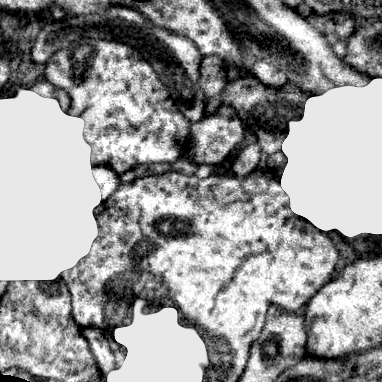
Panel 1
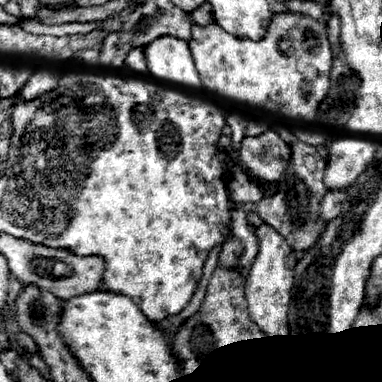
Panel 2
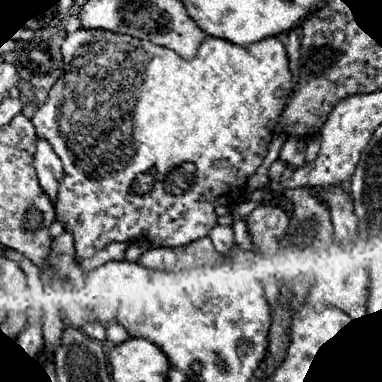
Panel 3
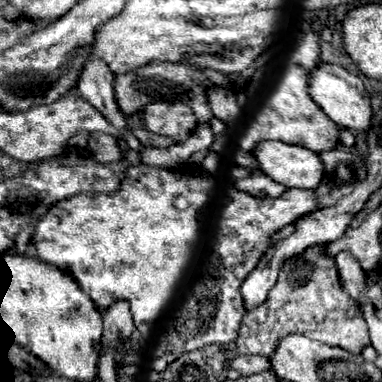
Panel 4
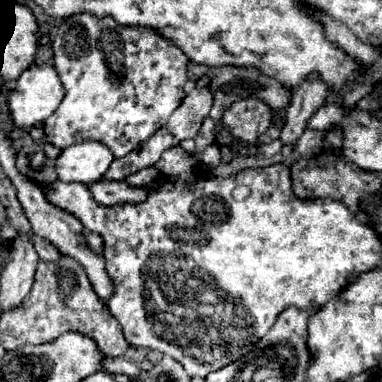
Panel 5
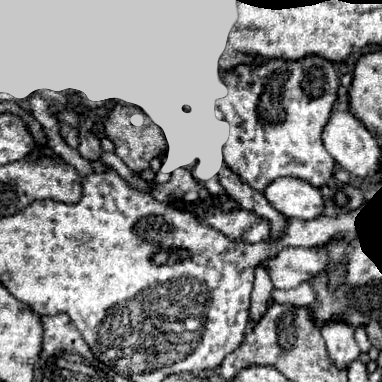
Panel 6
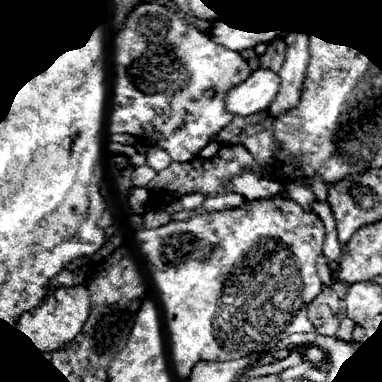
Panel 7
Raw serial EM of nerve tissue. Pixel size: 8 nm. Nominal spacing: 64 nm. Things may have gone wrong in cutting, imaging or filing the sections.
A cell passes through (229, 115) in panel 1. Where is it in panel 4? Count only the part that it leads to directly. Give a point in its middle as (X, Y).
(173, 121)

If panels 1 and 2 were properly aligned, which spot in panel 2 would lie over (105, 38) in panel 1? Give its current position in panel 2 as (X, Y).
(330, 68)

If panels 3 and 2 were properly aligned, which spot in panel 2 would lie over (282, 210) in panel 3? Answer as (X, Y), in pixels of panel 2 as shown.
(266, 185)

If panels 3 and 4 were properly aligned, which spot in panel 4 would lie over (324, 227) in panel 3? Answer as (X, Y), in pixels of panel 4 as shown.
(119, 76)

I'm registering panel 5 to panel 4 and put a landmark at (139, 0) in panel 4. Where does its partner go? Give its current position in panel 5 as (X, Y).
(272, 3)

